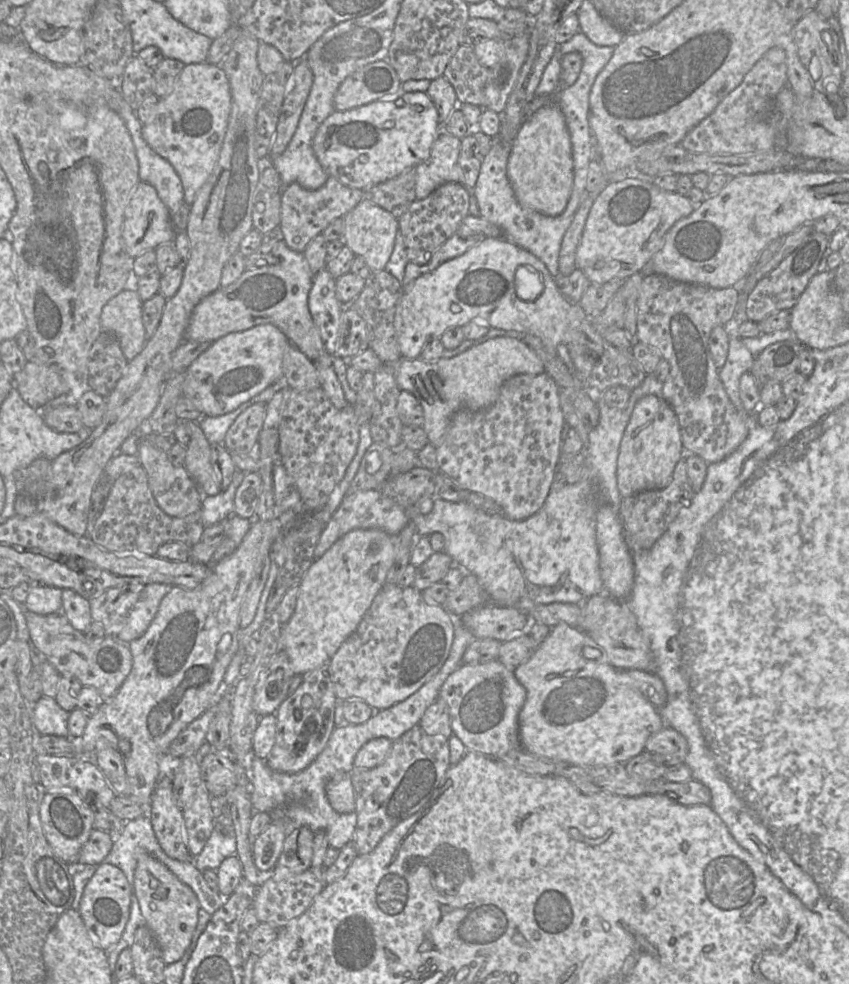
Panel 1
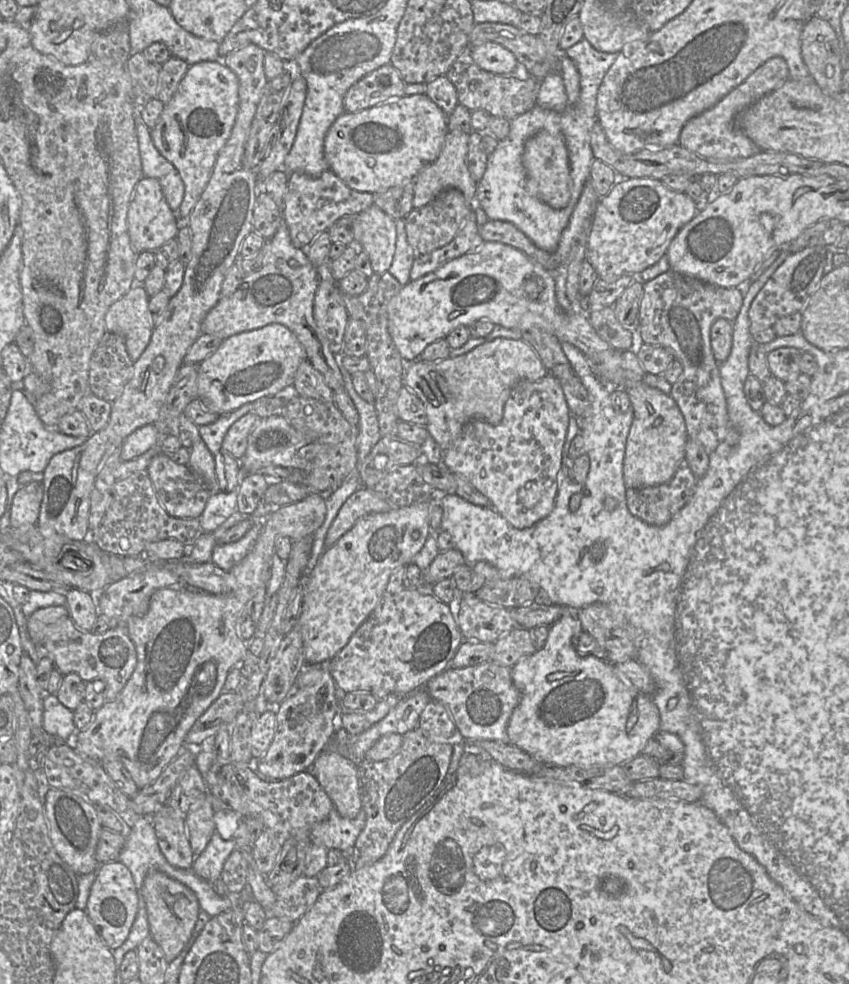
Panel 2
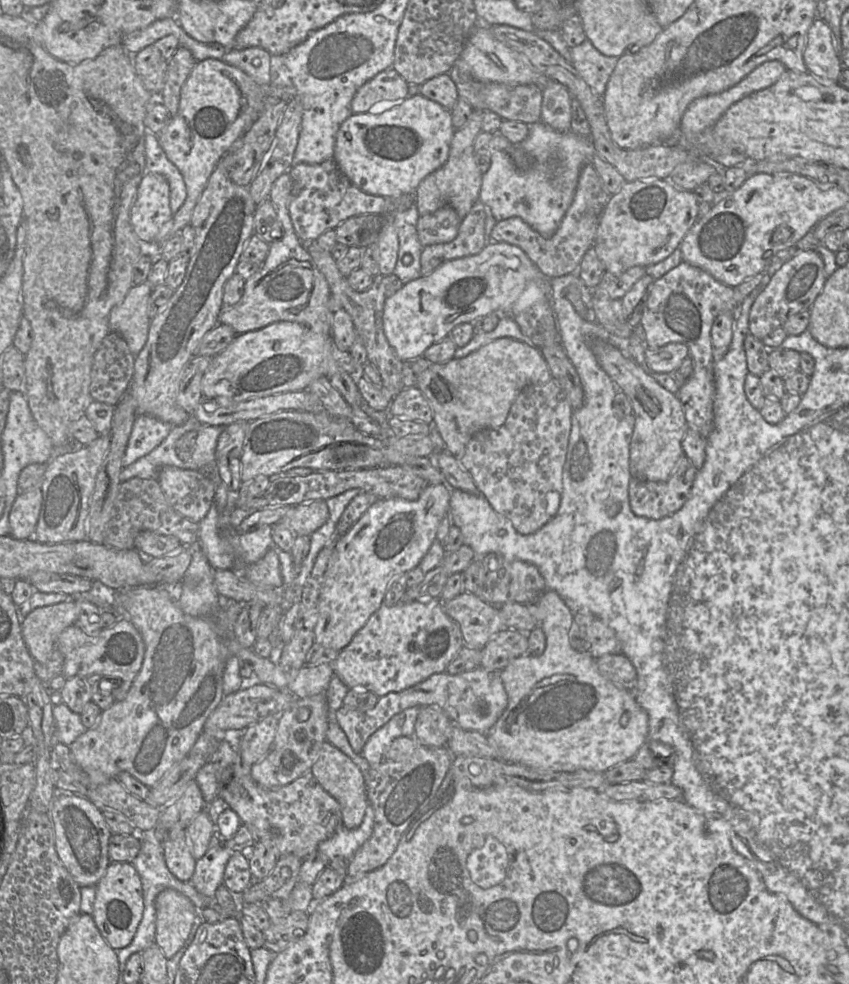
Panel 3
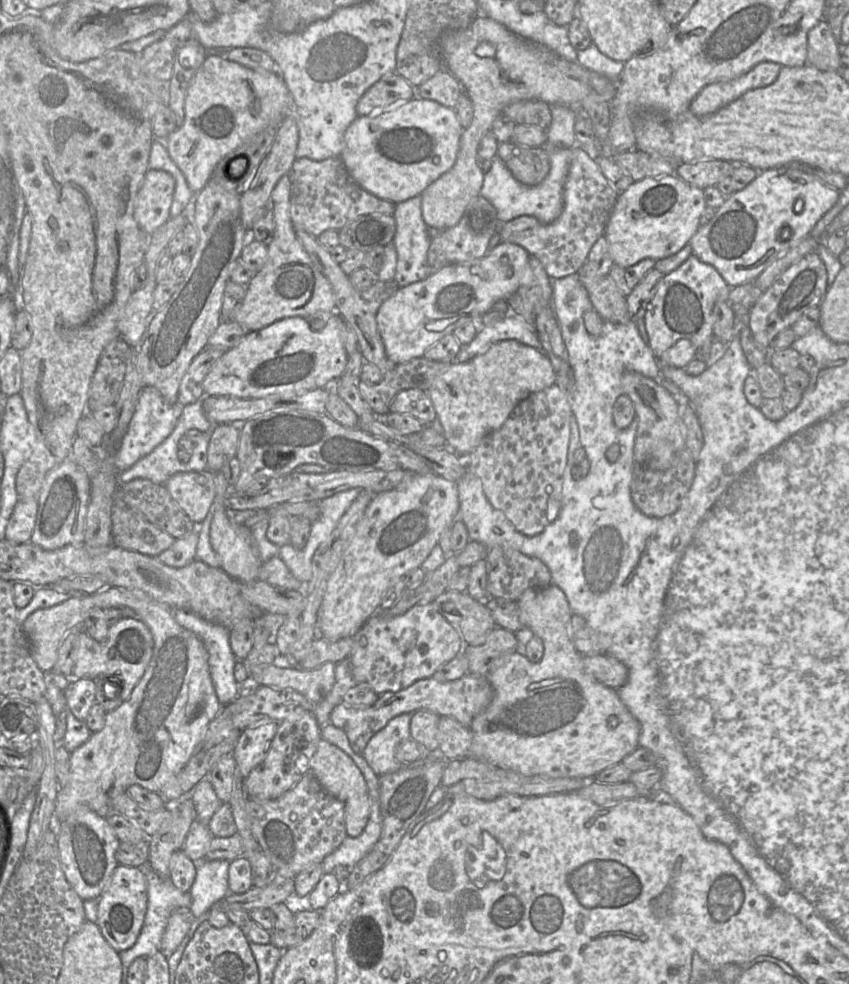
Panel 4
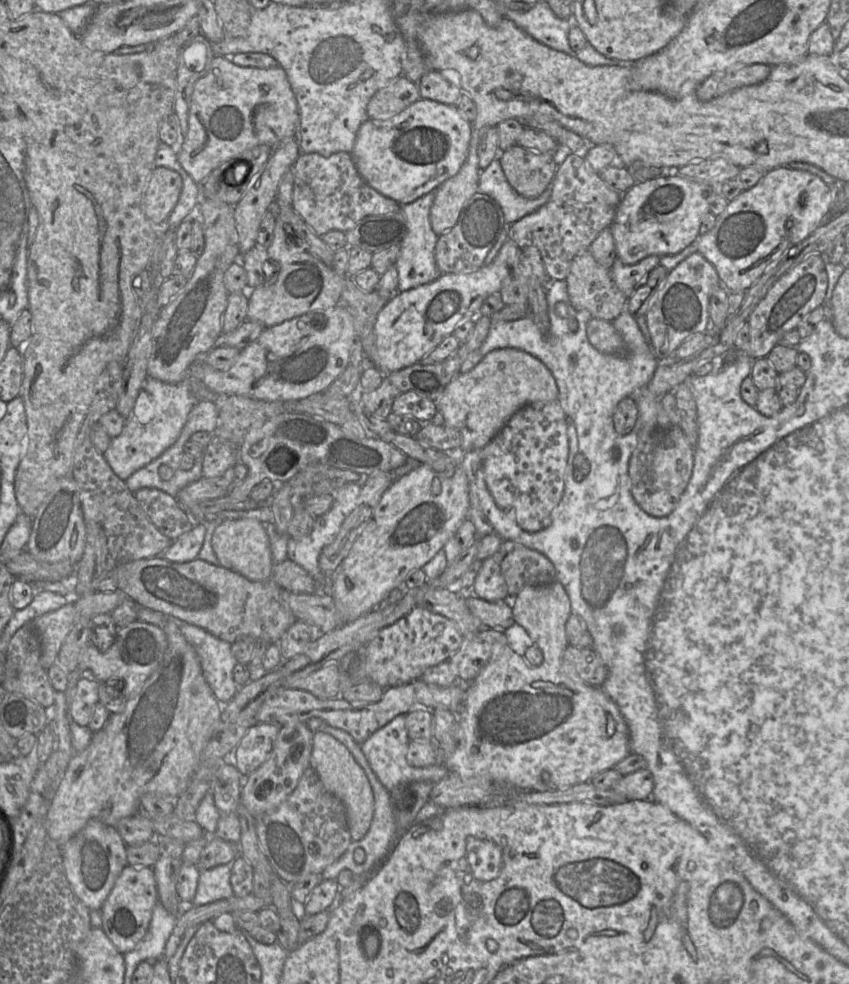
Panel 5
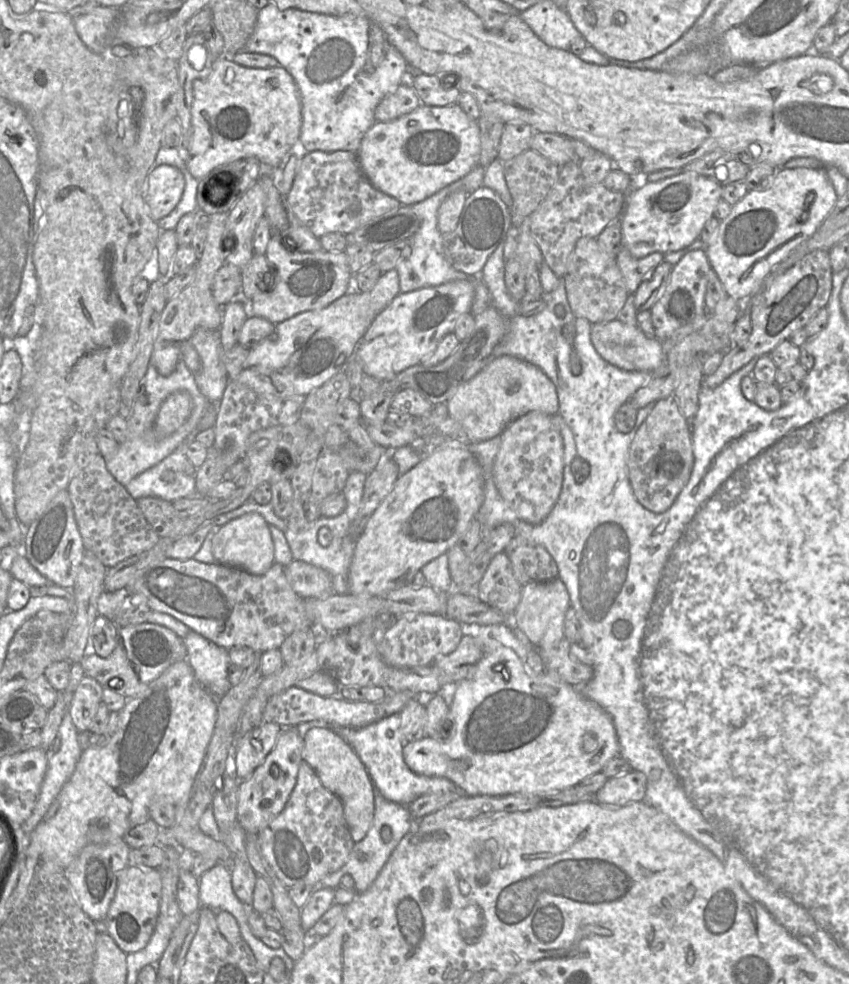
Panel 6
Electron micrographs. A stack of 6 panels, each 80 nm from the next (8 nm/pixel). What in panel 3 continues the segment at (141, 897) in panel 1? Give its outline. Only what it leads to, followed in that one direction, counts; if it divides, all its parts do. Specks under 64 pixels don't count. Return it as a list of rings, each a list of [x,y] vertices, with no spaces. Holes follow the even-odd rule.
[[[165,889],[156,896],[155,909],[155,943],[170,959],[184,945],[197,909],[185,895],[174,889]]]

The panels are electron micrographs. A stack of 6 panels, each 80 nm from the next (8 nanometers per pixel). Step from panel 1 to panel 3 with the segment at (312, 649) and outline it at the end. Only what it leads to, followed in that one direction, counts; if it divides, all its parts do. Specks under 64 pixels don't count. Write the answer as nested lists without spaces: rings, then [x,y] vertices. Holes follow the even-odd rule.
[[[428,484],[414,501],[402,498],[378,499],[343,535],[336,538],[319,595],[318,619],[314,627],[315,645],[341,651],[383,603],[392,579],[419,566],[436,540],[442,518],[449,513],[451,489],[448,485]]]

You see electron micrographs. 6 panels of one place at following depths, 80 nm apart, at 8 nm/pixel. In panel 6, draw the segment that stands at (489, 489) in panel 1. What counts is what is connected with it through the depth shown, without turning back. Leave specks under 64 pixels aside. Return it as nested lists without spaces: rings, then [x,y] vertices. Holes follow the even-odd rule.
[[[530,411],[510,422],[500,437],[500,448],[493,463],[497,490],[521,520],[539,524],[556,504],[563,483],[564,445],[554,417]]]

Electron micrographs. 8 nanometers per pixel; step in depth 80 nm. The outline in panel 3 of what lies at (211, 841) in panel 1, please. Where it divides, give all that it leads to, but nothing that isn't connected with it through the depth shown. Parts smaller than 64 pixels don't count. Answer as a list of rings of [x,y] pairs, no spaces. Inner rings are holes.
[[[218,835],[209,846],[205,855],[196,861],[190,880],[195,889],[211,900],[215,900],[217,888],[223,884],[224,871],[233,852],[224,846]]]

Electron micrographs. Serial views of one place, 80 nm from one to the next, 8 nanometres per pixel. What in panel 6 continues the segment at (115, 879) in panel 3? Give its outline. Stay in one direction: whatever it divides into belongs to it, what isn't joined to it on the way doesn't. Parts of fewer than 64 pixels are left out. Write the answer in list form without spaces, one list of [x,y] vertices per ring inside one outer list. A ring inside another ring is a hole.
[[[129,865],[119,872],[115,895],[105,918],[107,932],[126,954],[143,949],[149,942],[160,913],[162,891],[158,869],[144,869]]]

